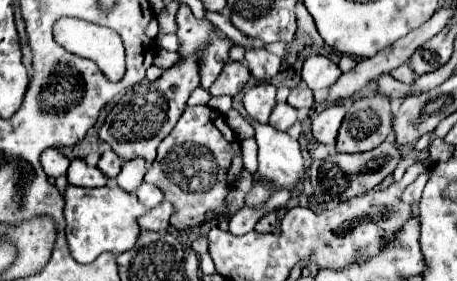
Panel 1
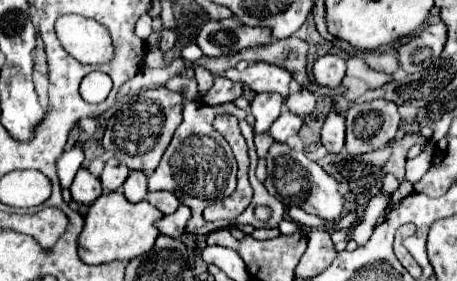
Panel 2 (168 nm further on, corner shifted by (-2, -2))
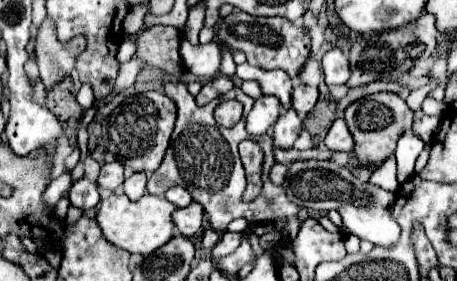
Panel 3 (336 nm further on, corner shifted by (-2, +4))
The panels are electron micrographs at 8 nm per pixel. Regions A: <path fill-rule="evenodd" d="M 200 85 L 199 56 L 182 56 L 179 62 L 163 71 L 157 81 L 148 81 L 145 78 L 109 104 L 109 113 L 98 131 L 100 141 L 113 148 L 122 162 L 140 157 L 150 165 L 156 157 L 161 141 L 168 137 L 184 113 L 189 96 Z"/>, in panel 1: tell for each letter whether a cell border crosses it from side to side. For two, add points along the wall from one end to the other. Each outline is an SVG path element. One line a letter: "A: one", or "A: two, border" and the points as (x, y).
A: one

